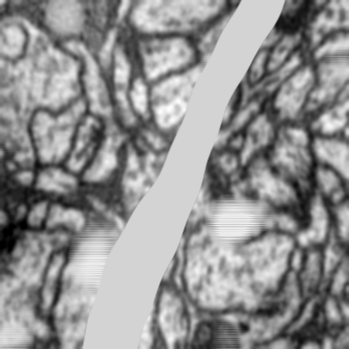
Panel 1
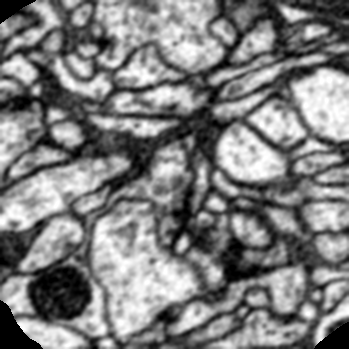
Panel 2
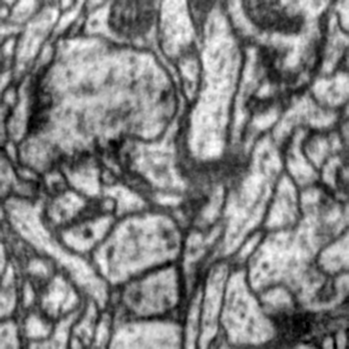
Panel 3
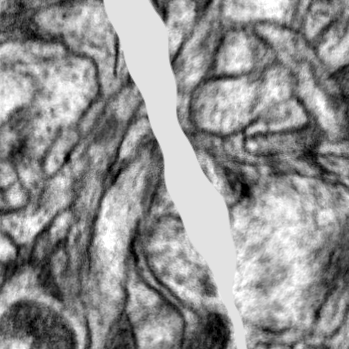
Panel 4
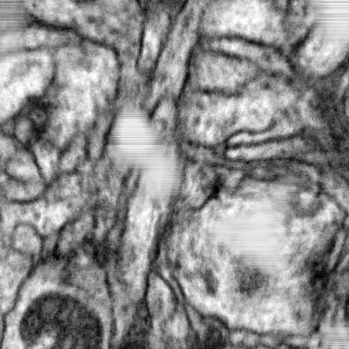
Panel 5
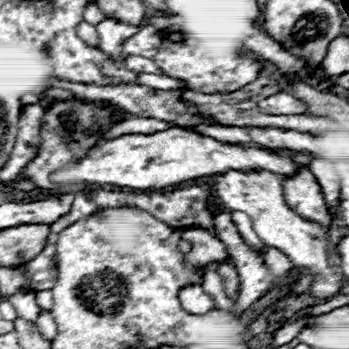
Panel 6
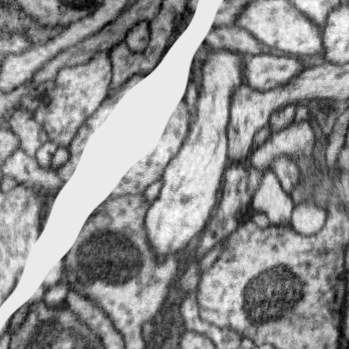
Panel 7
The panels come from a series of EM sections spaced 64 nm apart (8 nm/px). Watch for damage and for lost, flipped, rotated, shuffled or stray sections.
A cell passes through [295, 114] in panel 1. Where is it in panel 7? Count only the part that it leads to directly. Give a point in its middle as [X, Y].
[348, 28]

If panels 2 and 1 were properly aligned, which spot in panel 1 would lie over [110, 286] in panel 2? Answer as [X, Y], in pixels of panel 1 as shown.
[238, 304]

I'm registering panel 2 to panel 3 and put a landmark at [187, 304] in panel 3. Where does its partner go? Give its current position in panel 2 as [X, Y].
[277, 94]

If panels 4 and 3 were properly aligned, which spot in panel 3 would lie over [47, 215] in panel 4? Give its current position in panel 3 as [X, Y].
[281, 126]

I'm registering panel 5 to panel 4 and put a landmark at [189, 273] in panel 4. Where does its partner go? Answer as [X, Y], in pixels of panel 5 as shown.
[195, 267]

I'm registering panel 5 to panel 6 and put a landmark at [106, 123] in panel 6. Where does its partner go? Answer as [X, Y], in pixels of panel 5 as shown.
[111, 221]

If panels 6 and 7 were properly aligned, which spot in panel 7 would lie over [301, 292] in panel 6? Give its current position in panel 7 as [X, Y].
[331, 102]

